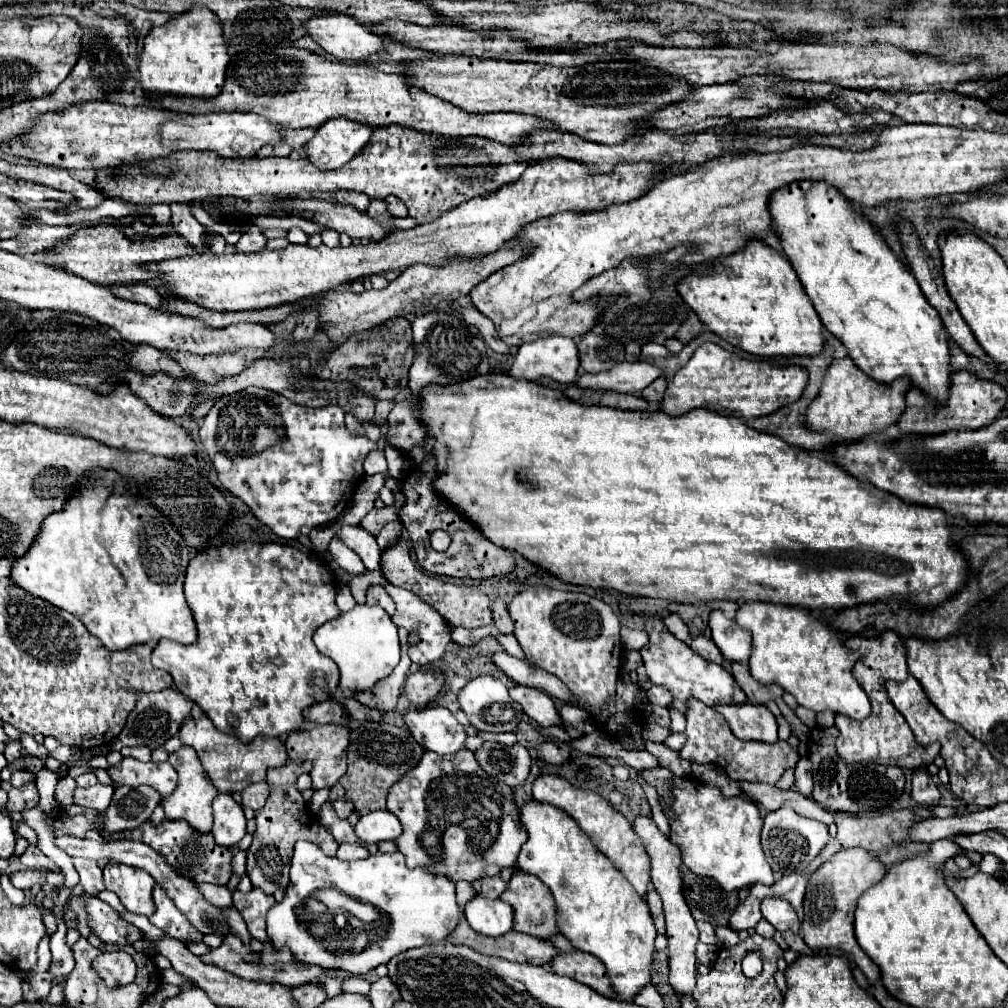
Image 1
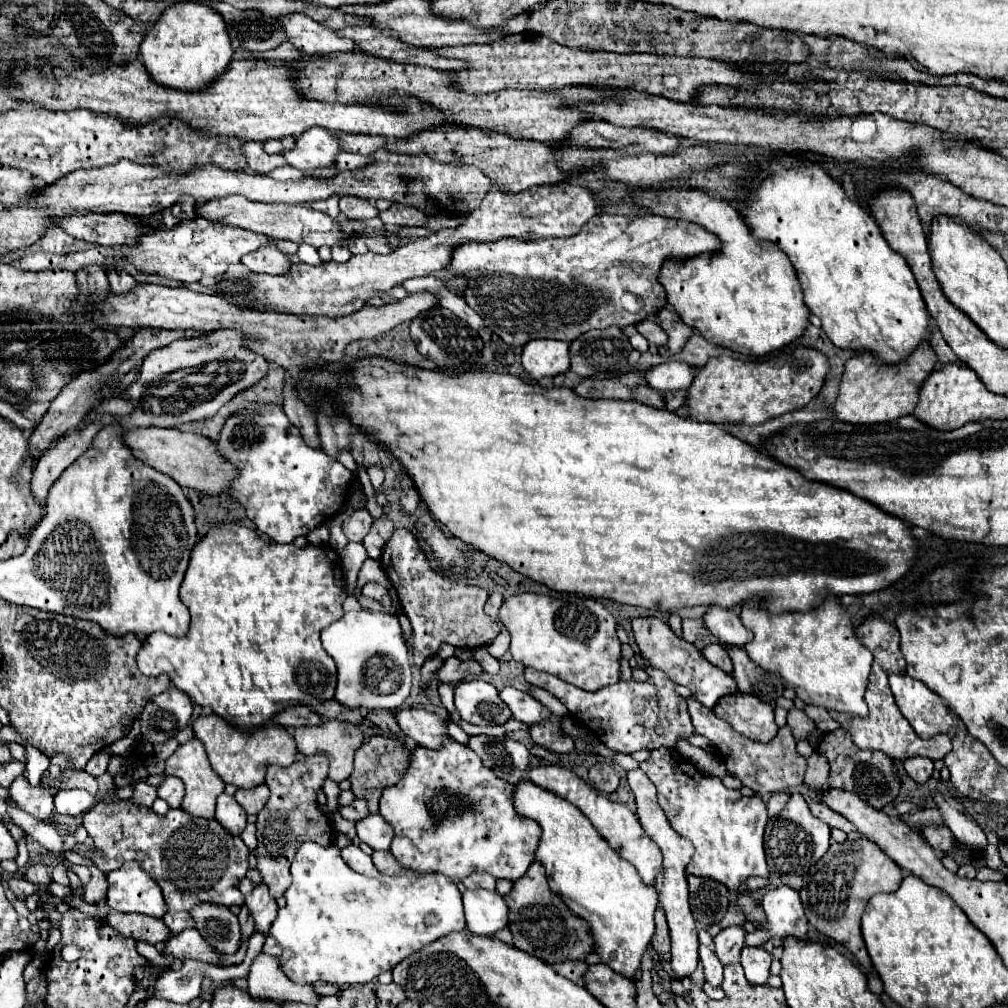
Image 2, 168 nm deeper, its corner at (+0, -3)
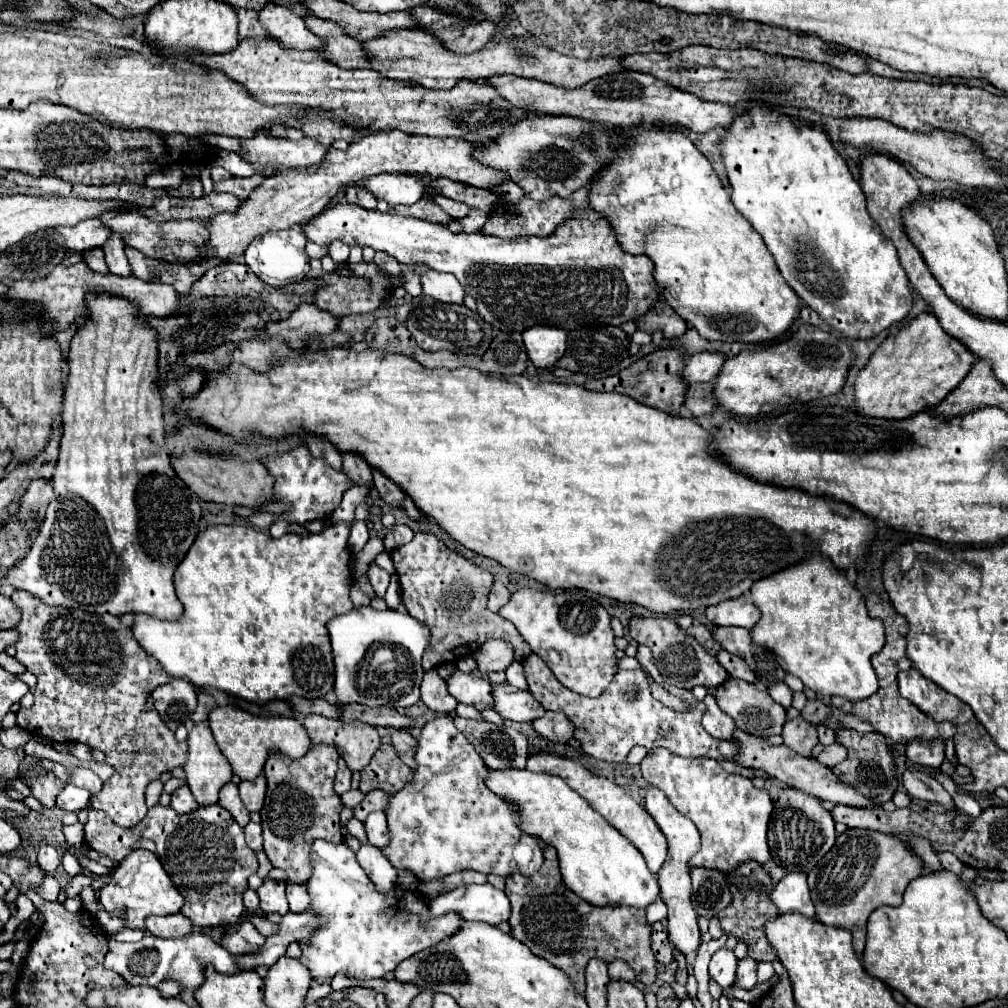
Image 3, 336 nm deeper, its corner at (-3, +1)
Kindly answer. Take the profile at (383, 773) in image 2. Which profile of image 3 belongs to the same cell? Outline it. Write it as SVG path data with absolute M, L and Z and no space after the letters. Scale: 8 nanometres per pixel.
M380 745L378 751L372 755L368 767L362 769L360 791L368 793L372 789L382 789L384 793L392 795L400 791L408 781L412 781L414 771L404 765L392 745Z

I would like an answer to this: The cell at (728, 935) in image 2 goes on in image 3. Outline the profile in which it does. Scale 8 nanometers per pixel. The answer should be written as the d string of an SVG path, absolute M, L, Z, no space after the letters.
M726 947L718 949L710 961L710 977L716 979L724 989L728 989L736 977L736 963L738 963L738 959L736 959L734 951L730 951Z

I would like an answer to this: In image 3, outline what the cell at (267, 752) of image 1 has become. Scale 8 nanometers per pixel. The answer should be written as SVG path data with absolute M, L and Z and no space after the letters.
M226 705L210 711L208 725L222 755L228 759L232 771L246 781L262 775L270 751L276 749L282 755L288 755L290 759L300 759L312 747L304 725L296 717L254 717L242 709Z

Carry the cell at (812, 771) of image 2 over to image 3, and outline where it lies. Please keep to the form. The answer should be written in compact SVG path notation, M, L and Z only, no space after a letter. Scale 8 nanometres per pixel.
M832 743L832 745L824 747L824 751L816 757L816 761L826 765L826 767L834 767L844 759L846 759L846 749L842 745L838 745L838 743Z

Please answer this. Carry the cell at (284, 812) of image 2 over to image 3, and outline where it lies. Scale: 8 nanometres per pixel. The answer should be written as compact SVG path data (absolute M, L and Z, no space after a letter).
M314 745L310 751L300 757L300 759L290 759L280 753L270 753L266 767L264 767L264 777L268 781L268 791L266 791L266 803L260 811L262 815L262 831L264 831L264 853L268 855L270 863L288 875L288 883L306 883L310 877L310 847L314 839L326 839L330 843L340 843L342 833L340 833L340 809L342 801L334 793L332 783L336 775L336 761L338 761L338 751L330 745Z

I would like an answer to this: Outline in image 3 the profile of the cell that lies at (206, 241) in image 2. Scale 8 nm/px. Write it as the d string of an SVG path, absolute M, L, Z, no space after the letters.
M376 131L358 137L354 143L350 143L348 151L338 151L330 147L320 165L312 165L308 169L284 169L272 177L266 177L264 183L250 193L250 197L236 213L220 213L208 219L208 241L196 247L196 261L232 261L232 257L242 255L256 237L270 231L290 229L294 225L308 223L326 207L326 203L336 195L342 185L358 183L368 175L422 173L434 179L446 177L482 189L492 189L502 185L504 181L510 181L508 173L500 169L488 169L480 161L476 161L476 147L478 145L468 143L460 137L436 139L424 135L408 135L402 131Z

